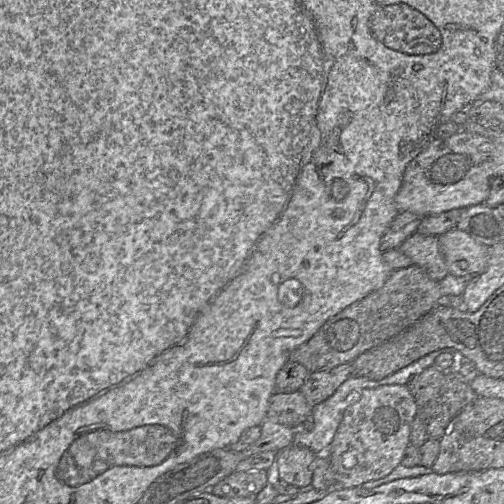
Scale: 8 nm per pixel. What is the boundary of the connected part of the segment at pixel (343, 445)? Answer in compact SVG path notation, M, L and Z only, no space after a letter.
M404 385L363 389L358 401L344 411L341 423L328 447L334 488L360 487L365 482L389 475L401 462L410 444L410 429L418 406Z

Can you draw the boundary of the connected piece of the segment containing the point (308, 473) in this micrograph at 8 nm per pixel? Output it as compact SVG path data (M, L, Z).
M287 446L277 452L278 478L298 488L312 488L312 465L316 455L307 447Z

